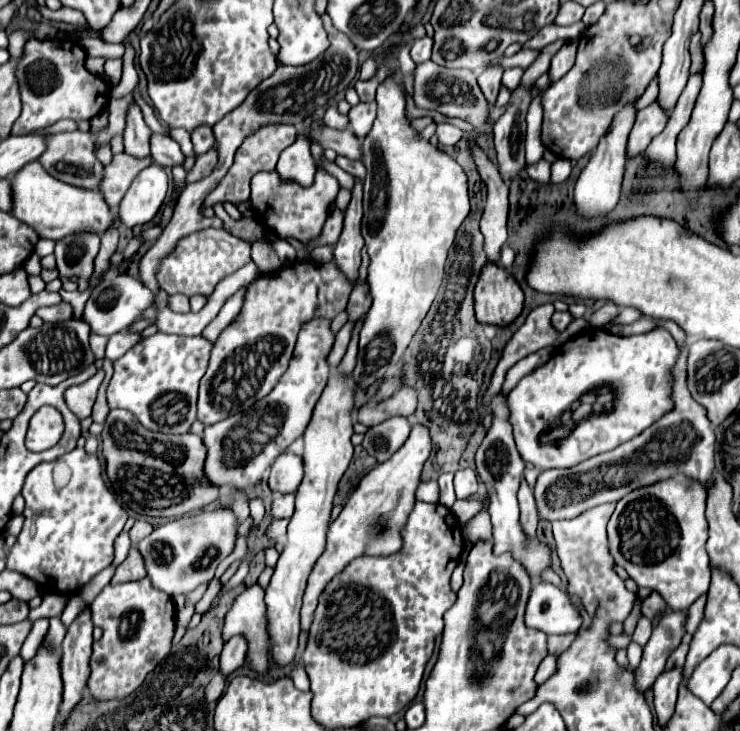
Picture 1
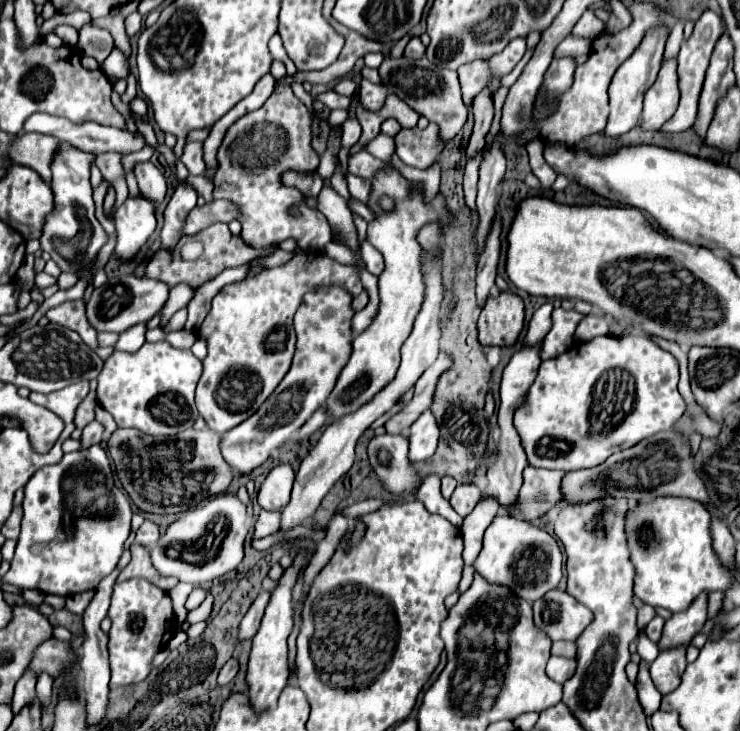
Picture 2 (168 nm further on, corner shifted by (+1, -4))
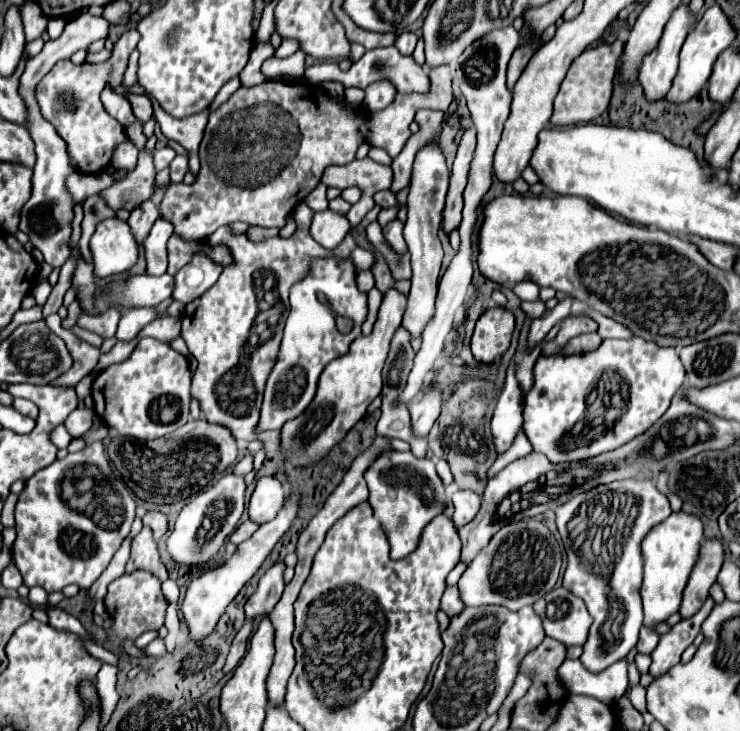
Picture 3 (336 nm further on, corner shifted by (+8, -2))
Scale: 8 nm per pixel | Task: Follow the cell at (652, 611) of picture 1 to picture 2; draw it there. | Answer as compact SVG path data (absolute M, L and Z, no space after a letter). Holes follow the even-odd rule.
M655 616L649 624L647 624L647 628L645 628L645 634L647 634L647 638L649 640L653 640L655 644L659 642L659 638L661 638L661 630L663 630L663 624L665 624L665 620L661 618L661 616Z

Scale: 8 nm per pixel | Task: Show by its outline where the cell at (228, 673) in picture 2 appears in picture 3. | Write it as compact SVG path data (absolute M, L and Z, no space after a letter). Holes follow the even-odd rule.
M246 620L246 624L242 626L242 630L236 634L232 646L230 646L230 654L226 658L226 664L224 664L224 674L228 674L230 670L234 670L238 666L238 662L242 660L242 656L246 654L246 642L248 642L248 636L252 632L252 622Z

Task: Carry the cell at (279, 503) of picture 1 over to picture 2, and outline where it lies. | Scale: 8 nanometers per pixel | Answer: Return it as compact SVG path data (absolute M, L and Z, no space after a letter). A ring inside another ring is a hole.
M261 510L259 518L255 522L253 538L263 538L263 536L273 534L279 528L279 520L281 520L281 514L279 512L265 512L265 510Z

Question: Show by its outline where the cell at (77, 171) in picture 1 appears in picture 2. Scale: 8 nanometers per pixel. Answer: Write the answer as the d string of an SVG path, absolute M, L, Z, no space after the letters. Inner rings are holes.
M23 132L15 136L7 152L11 152L11 160L15 160L17 164L25 164L27 168L33 168L45 182L49 182L51 180L49 166L53 154L57 152L57 144L59 140L55 140L53 136Z

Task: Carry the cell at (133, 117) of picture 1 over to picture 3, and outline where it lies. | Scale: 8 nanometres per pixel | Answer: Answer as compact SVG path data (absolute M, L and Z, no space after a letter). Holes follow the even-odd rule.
M146 200L138 208L132 210L132 214L128 218L128 224L132 226L132 232L136 234L138 242L142 242L148 236L148 232L152 228L152 224L156 222L156 218L160 218L160 210L152 200Z

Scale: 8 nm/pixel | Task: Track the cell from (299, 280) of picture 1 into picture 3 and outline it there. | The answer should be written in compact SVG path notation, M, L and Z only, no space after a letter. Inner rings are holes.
M302 202L296 208L298 230L288 240L274 236L262 244L250 242L246 234L230 234L228 226L216 230L210 236L210 242L226 244L232 250L234 262L226 266L218 282L210 286L204 296L190 302L182 314L182 338L190 354L198 360L198 368L192 376L192 398L198 400L208 422L228 428L240 442L266 440L256 436L254 428L256 418L260 416L264 386L276 364L282 342L288 316L288 290L292 284L300 282L300 278L306 278L314 258L334 256L346 260L356 248L352 234L334 250L322 248L308 232L312 216L314 210ZM262 292L272 292L274 300L262 302Z

